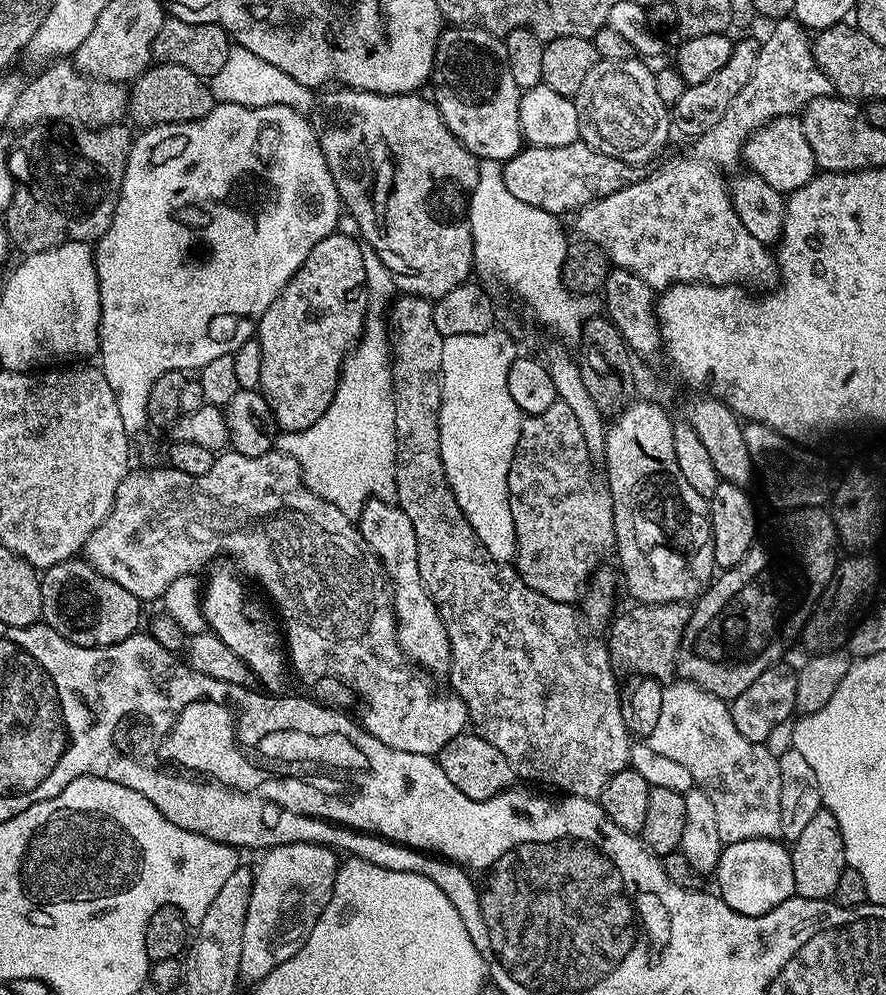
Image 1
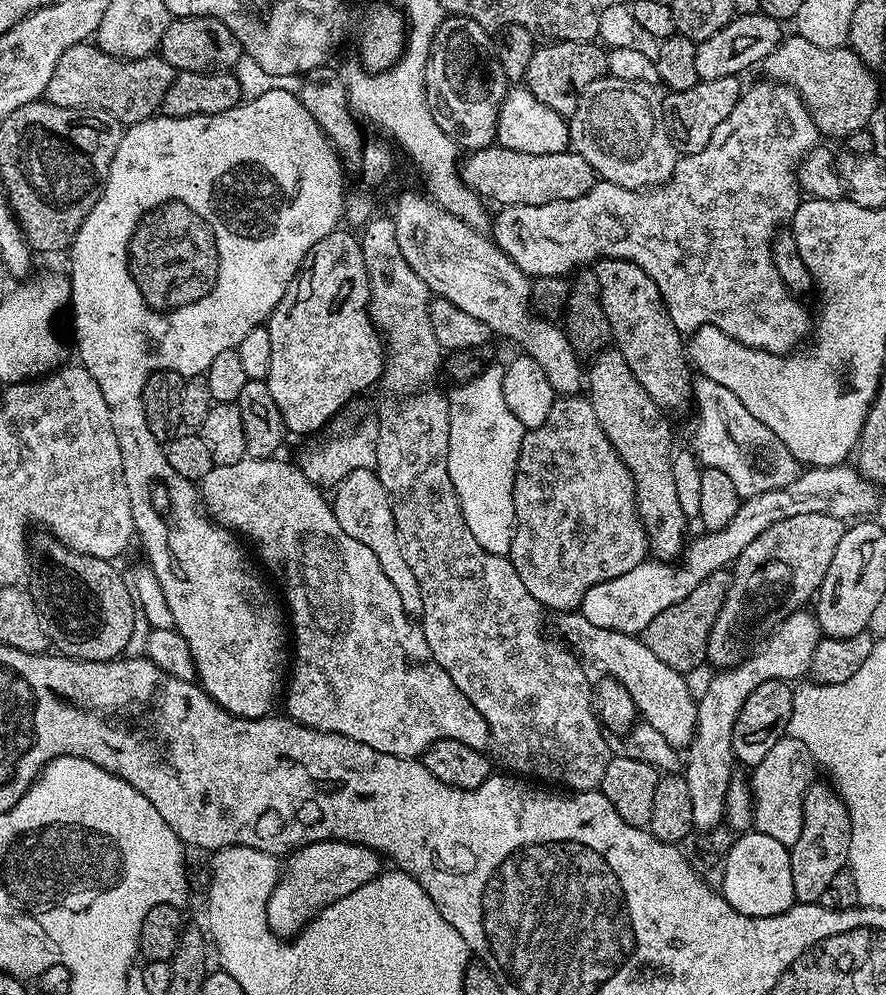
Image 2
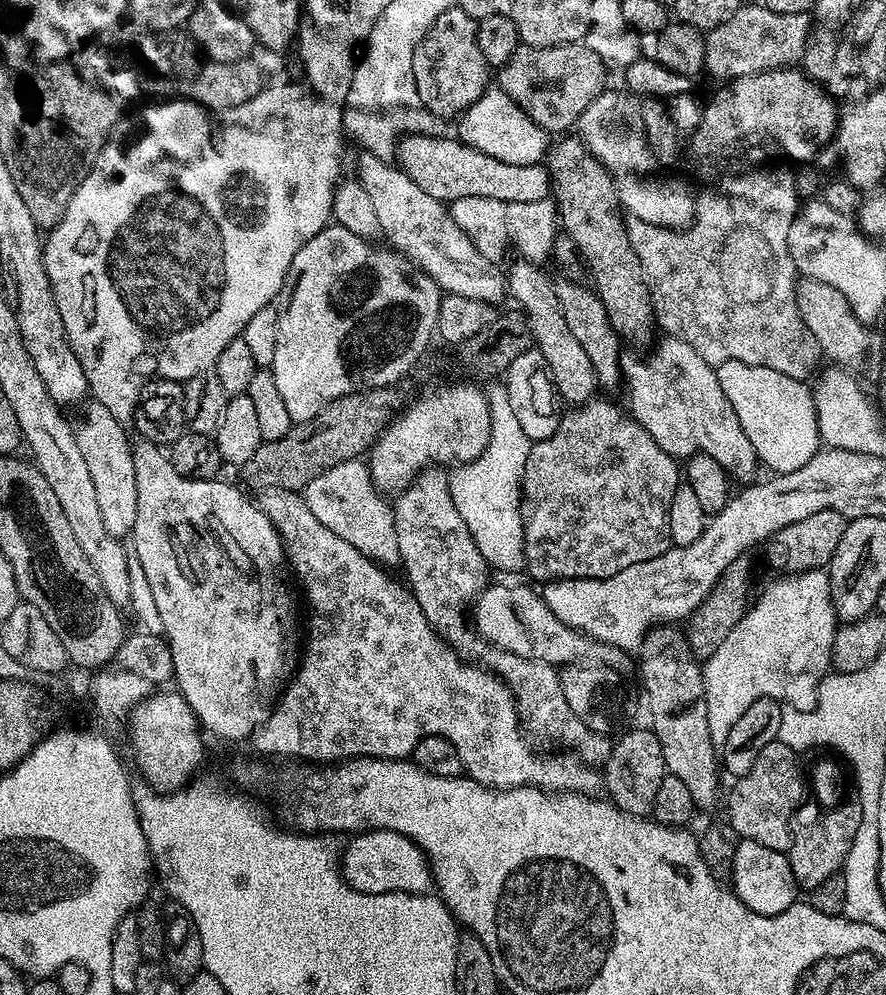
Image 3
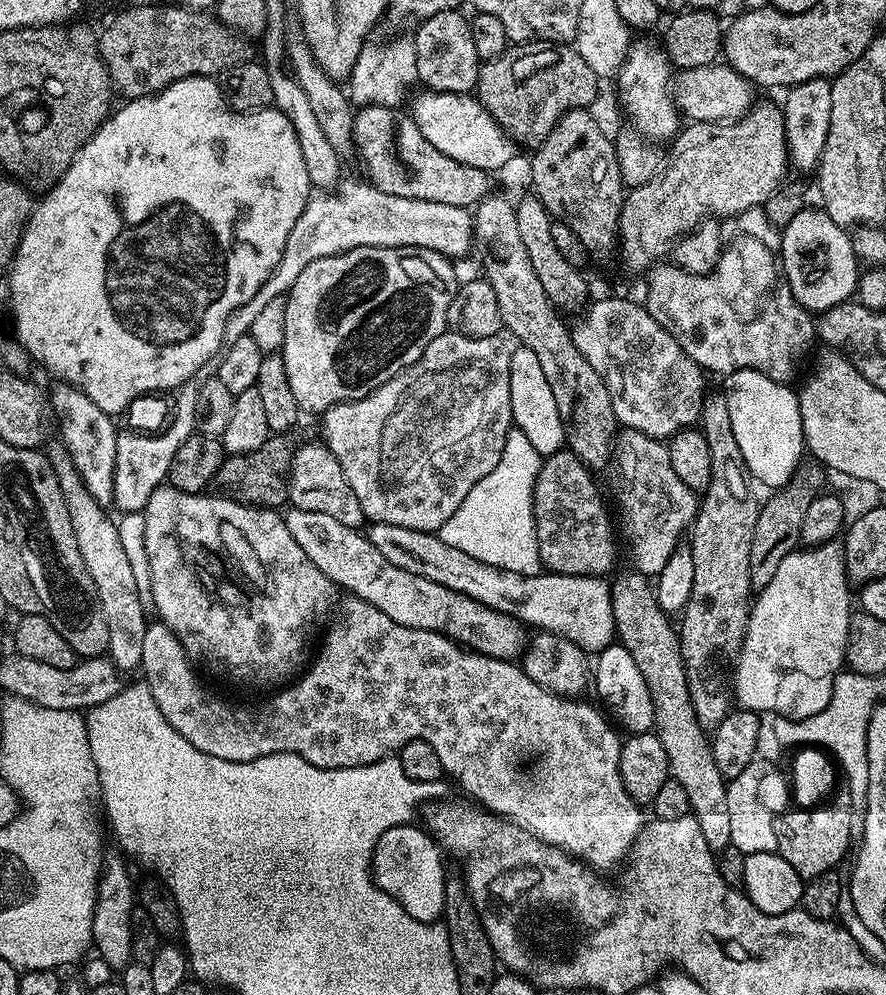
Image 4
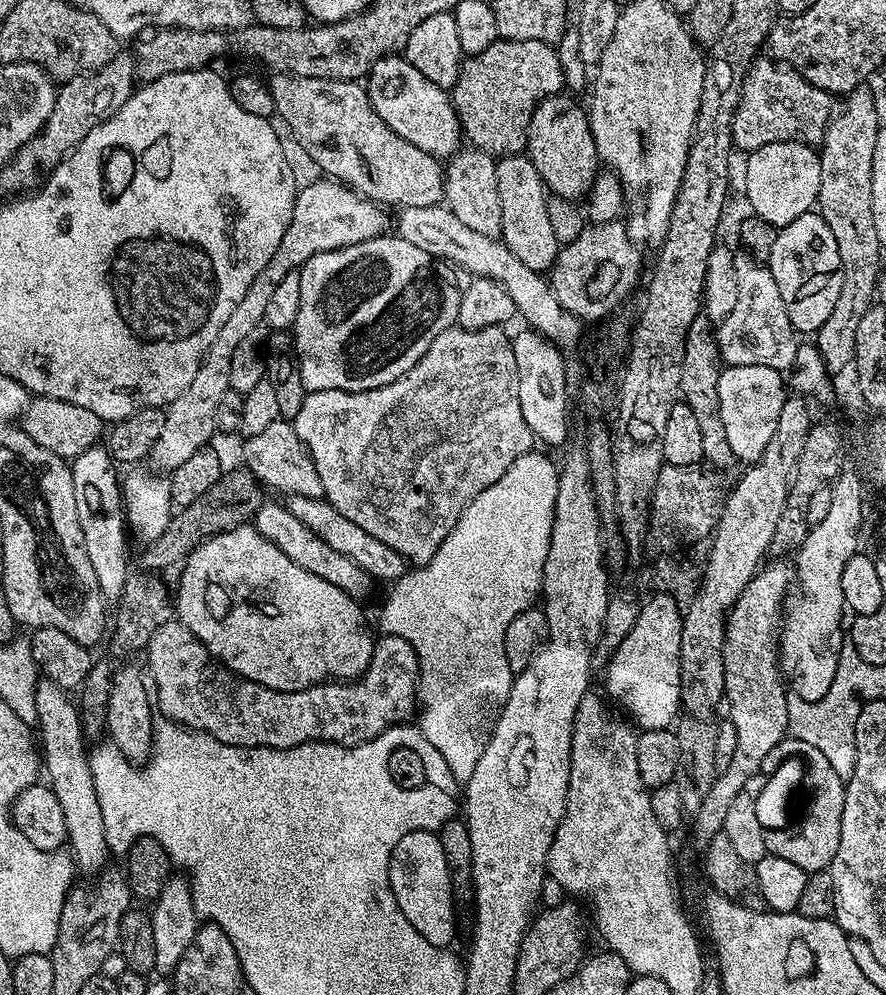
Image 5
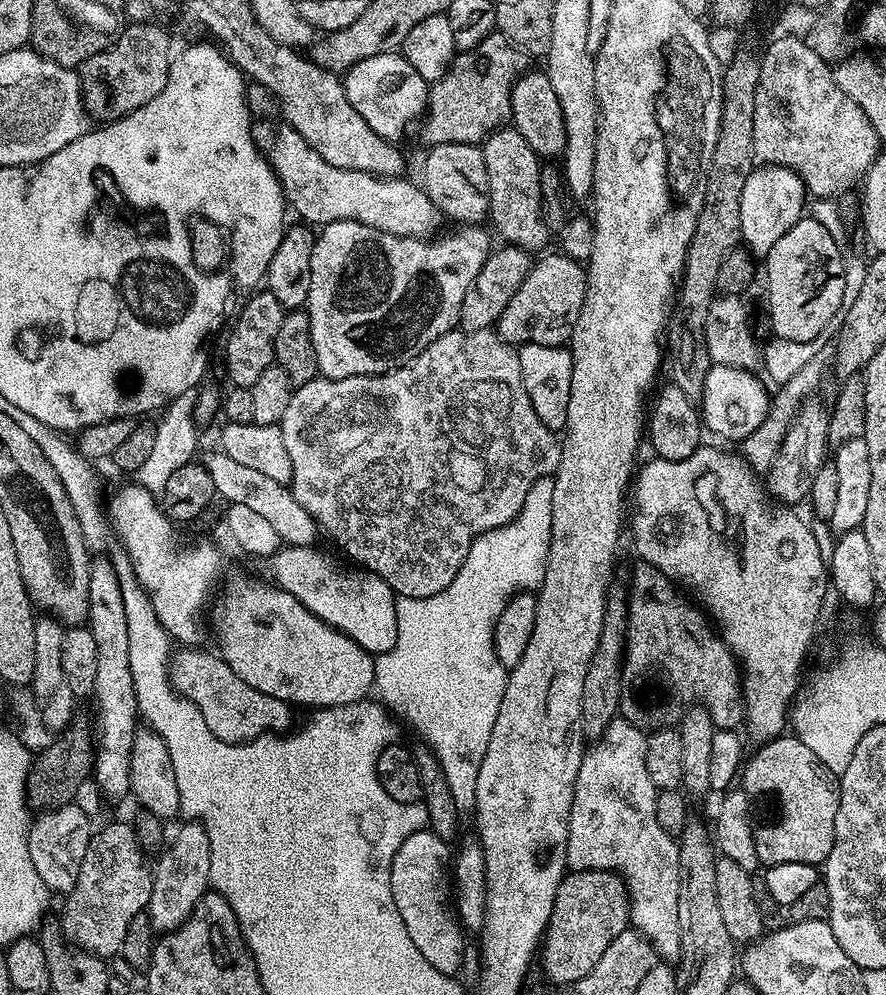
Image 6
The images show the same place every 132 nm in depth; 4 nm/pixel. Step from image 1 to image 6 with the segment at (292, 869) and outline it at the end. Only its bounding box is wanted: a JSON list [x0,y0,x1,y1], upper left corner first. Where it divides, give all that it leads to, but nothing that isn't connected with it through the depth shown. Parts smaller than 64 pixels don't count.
[390,830,466,976]

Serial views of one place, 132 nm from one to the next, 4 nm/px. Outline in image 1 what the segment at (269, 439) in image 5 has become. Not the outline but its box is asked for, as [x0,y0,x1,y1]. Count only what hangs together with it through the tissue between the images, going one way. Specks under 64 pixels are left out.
[358,499,450,673]

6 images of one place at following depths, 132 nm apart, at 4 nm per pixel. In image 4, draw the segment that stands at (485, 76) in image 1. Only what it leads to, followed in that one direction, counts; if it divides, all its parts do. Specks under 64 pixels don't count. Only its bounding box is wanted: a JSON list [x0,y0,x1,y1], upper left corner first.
[412,10,482,94]

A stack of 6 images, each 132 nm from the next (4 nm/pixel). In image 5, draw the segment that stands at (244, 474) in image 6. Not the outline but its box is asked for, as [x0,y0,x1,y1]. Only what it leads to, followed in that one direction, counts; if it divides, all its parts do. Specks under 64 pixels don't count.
[286,496,406,582]

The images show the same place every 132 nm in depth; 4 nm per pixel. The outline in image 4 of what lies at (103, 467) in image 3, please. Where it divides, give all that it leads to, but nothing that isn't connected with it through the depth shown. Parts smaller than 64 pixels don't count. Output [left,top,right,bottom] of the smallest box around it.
[112,378,201,513]

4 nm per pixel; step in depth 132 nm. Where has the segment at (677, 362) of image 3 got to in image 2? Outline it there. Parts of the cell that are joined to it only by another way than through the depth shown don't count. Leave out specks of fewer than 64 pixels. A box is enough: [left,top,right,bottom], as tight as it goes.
[691,376,802,498]

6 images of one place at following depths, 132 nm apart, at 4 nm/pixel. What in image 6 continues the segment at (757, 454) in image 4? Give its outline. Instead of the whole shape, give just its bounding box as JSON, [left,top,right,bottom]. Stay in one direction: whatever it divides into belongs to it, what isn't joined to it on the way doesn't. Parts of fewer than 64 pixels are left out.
[702,364,770,442]

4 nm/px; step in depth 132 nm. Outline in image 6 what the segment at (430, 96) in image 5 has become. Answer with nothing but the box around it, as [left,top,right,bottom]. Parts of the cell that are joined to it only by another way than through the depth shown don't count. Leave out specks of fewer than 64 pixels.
[342,51,429,141]

